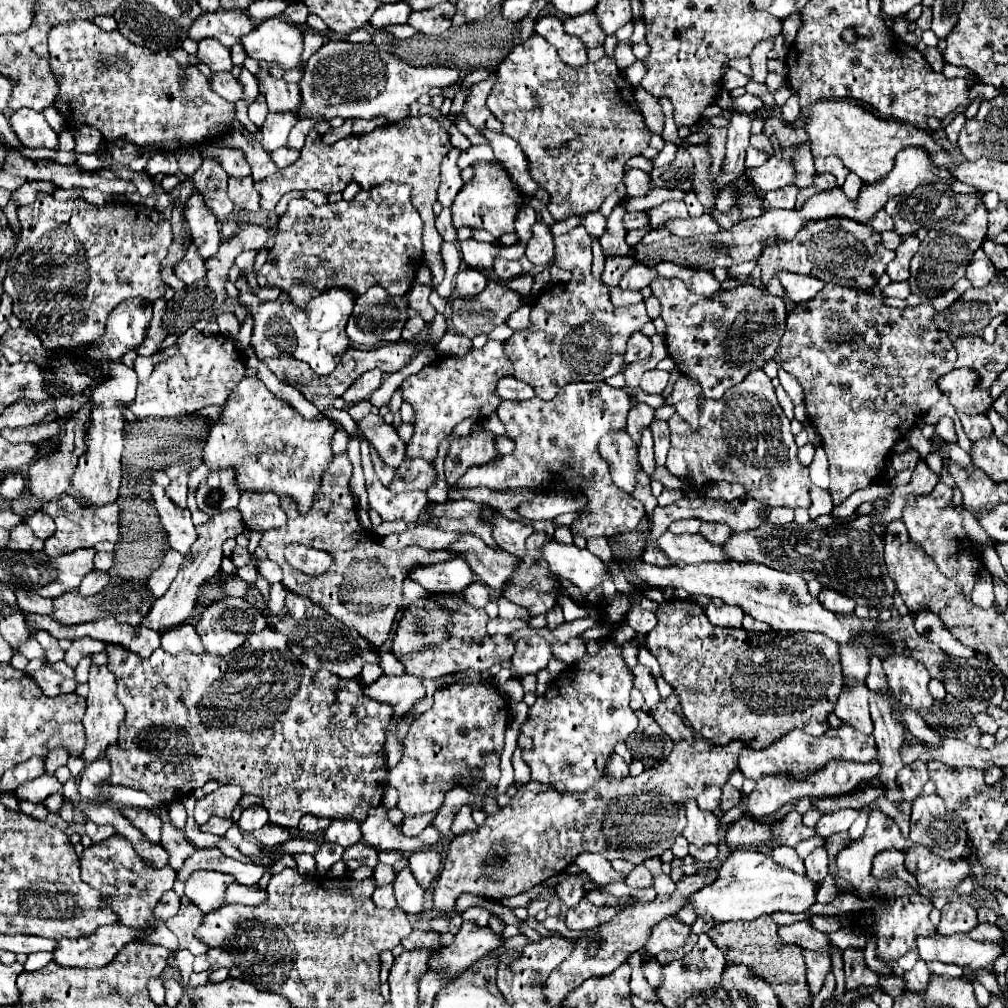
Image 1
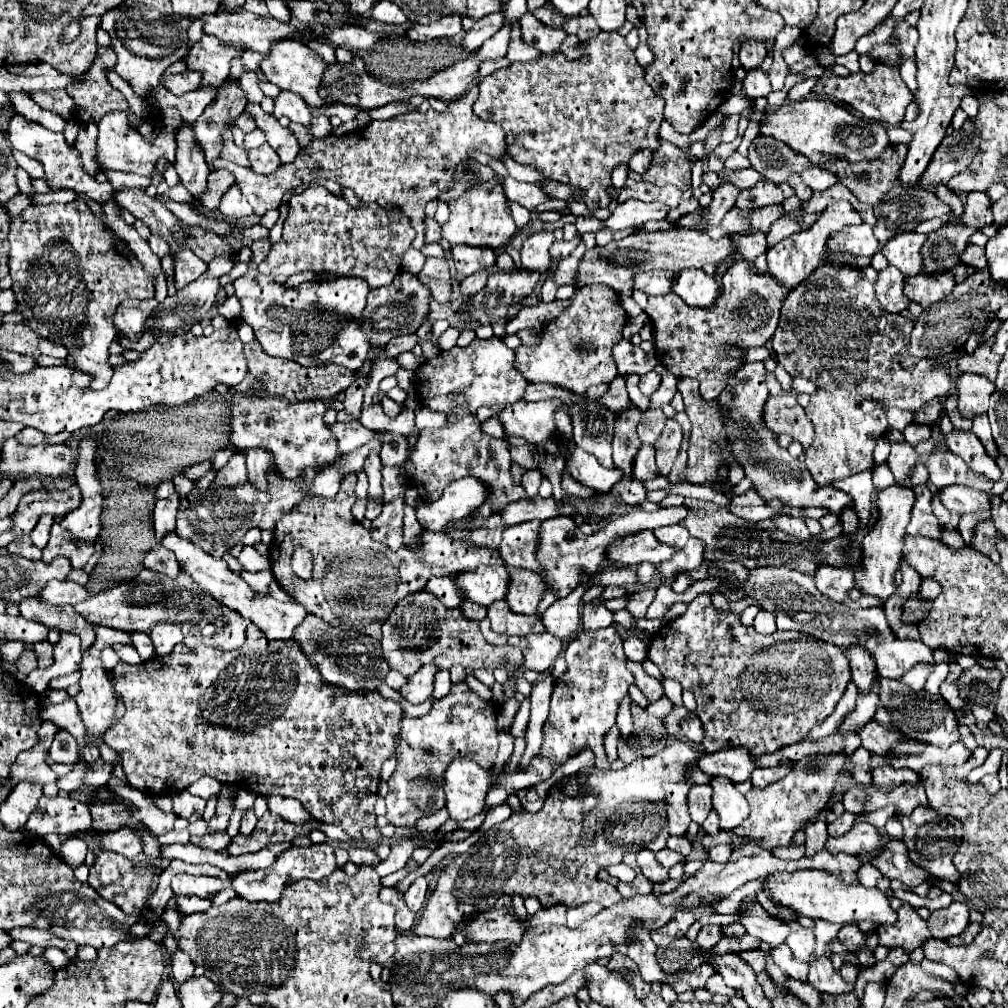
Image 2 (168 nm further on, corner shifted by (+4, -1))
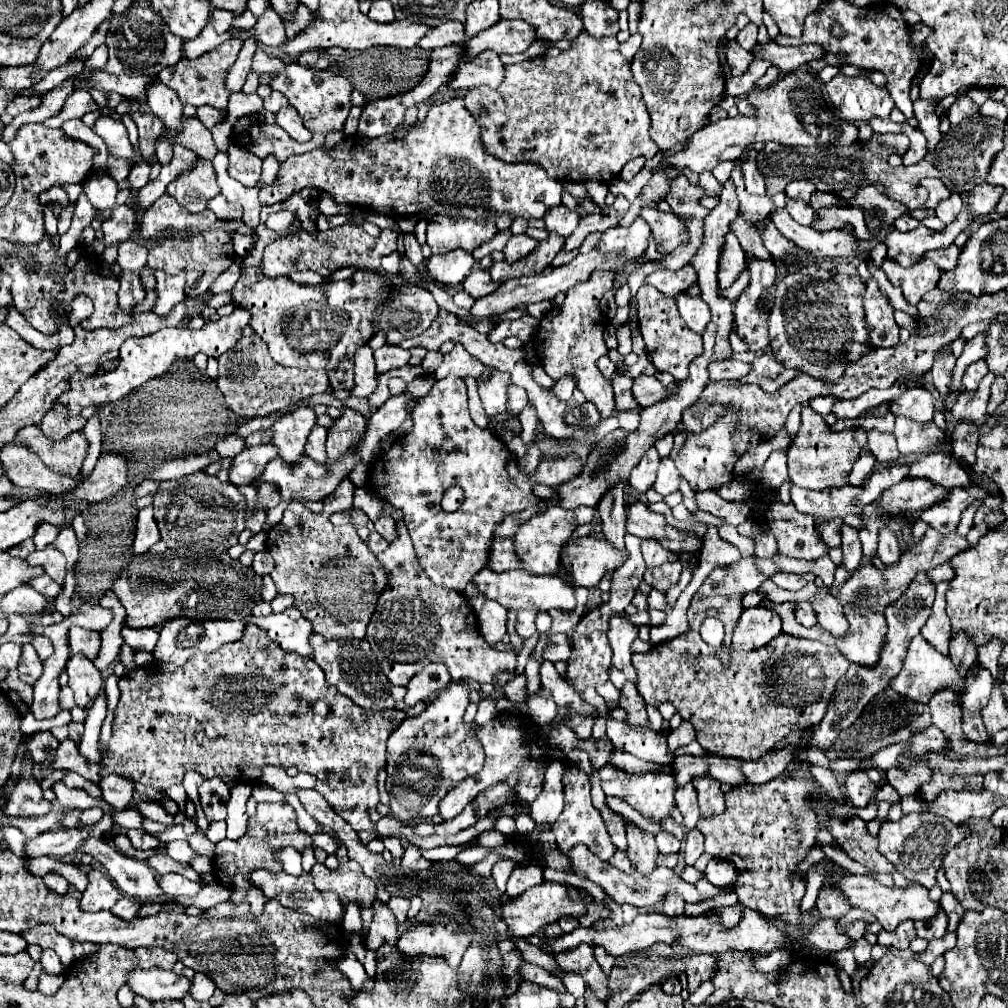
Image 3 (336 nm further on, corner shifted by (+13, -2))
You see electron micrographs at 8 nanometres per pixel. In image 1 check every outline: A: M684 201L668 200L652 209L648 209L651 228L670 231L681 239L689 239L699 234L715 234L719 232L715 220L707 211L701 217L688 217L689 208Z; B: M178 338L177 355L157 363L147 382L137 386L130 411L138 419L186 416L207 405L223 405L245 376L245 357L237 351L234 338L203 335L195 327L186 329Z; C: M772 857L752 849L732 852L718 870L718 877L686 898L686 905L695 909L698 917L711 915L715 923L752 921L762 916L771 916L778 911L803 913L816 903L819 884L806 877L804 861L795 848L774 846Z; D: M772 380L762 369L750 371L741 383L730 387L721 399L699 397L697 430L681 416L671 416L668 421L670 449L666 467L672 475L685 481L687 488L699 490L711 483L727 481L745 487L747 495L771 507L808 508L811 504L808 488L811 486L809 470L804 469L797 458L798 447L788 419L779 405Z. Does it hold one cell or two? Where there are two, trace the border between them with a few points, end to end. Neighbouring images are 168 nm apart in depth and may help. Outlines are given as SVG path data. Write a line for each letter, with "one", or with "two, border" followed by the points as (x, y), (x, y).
A: two, border (688, 217), (667, 219), (658, 227)
B: one
C: two, border (771, 858), (781, 866), (805, 876)
D: one

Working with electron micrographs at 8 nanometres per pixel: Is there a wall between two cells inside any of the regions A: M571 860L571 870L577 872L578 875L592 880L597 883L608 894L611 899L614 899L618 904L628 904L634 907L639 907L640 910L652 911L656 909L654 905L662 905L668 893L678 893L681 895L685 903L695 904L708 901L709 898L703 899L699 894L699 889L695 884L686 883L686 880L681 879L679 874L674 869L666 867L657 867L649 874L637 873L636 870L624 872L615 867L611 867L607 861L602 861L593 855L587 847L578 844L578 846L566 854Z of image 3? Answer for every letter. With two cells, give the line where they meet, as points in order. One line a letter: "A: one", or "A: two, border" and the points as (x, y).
A: one

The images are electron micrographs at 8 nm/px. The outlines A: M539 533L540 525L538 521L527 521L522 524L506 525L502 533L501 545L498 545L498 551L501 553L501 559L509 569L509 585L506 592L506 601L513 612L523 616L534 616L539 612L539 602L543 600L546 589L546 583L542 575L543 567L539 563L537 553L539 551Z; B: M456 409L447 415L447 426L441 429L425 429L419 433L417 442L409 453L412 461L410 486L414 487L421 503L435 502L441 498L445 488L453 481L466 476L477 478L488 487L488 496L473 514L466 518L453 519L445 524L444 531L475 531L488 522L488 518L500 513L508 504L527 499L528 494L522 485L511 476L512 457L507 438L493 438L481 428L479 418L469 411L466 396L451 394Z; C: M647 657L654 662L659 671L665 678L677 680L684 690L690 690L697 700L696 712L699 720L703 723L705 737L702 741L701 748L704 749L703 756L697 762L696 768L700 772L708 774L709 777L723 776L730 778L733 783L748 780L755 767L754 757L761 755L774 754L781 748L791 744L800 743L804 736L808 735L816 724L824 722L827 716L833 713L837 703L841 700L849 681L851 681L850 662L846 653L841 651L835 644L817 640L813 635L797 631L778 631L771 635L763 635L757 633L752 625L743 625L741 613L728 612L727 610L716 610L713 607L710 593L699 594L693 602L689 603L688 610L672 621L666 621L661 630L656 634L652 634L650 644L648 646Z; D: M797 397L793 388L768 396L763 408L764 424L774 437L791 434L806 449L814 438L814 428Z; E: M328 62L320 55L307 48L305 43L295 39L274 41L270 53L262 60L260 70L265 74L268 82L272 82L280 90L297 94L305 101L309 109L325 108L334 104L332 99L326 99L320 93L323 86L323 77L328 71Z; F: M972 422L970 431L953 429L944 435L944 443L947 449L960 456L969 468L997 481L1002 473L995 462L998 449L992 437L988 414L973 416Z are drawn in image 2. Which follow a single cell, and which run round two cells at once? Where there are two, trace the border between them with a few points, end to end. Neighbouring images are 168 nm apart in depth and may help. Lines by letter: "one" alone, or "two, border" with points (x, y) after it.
A: two, border (506, 566), (521, 567), (541, 575)
B: one
C: two, border (704, 753), (725, 747), (741, 746), (753, 757)
D: one
E: one
F: two, border (970, 431), (983, 445), (987, 454), (994, 459)

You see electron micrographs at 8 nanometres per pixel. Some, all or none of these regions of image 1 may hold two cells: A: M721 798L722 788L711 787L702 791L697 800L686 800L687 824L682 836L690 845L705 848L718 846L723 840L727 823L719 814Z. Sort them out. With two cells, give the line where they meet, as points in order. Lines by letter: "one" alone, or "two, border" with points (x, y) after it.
A: two, border (696, 800), (696, 804), (703, 810), (718, 813)

